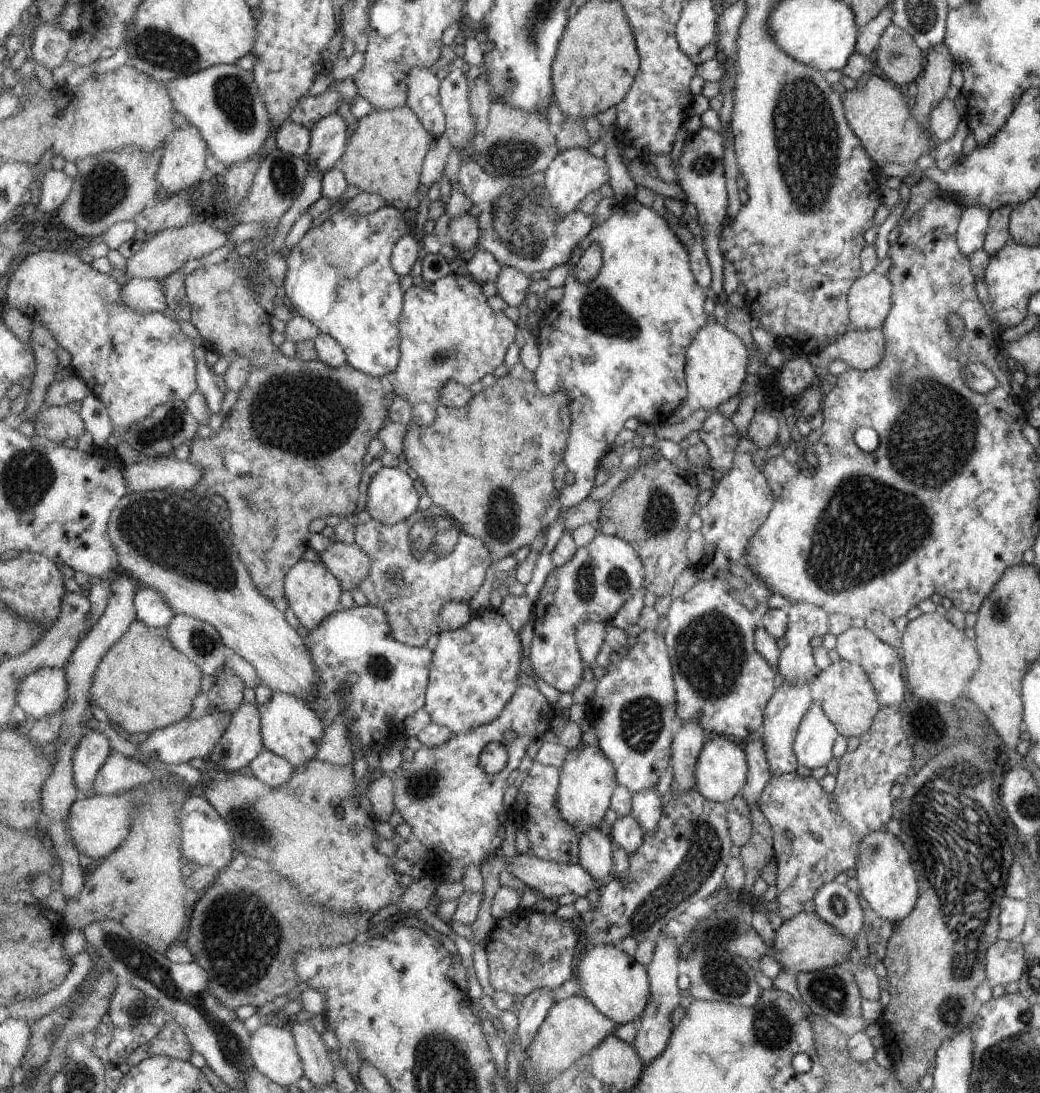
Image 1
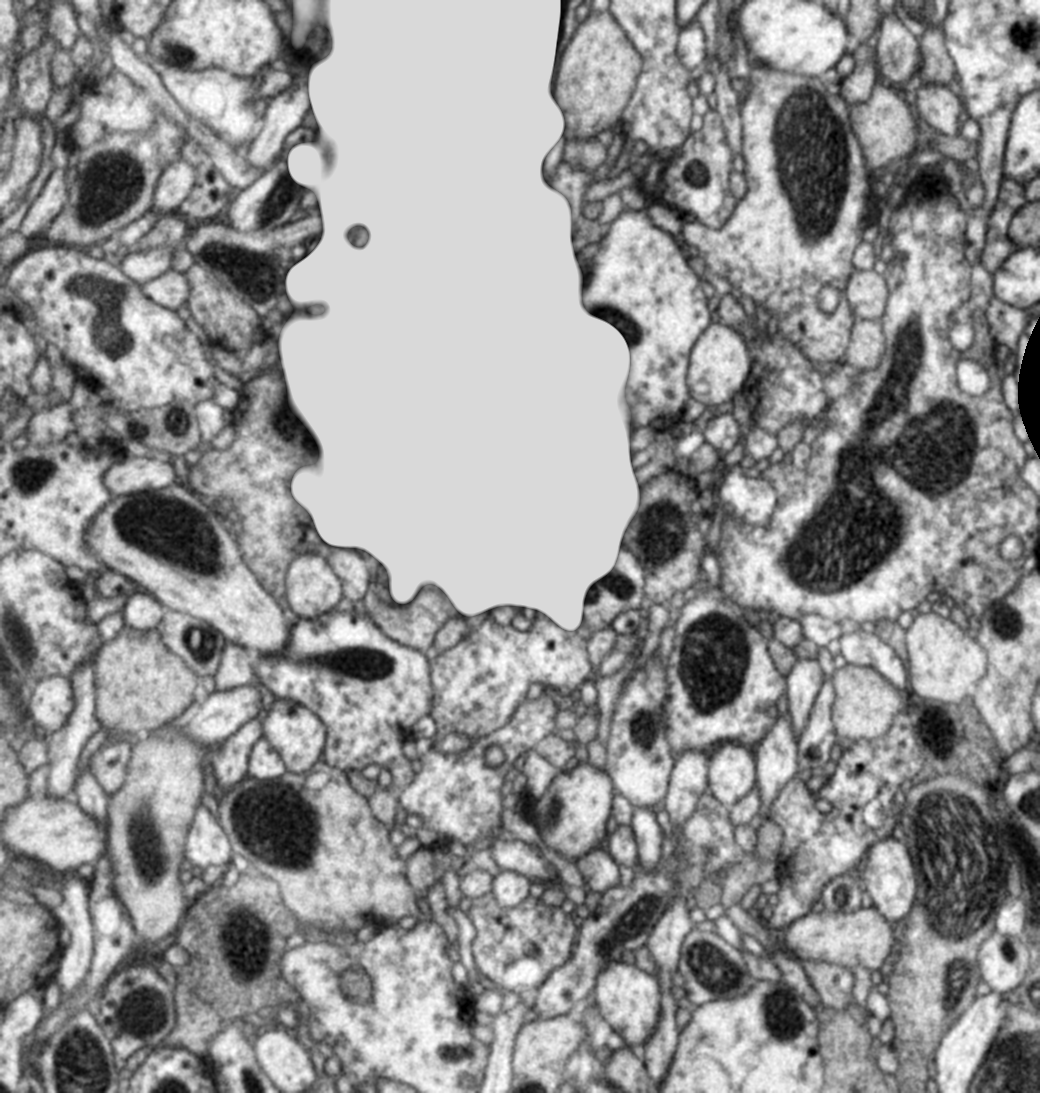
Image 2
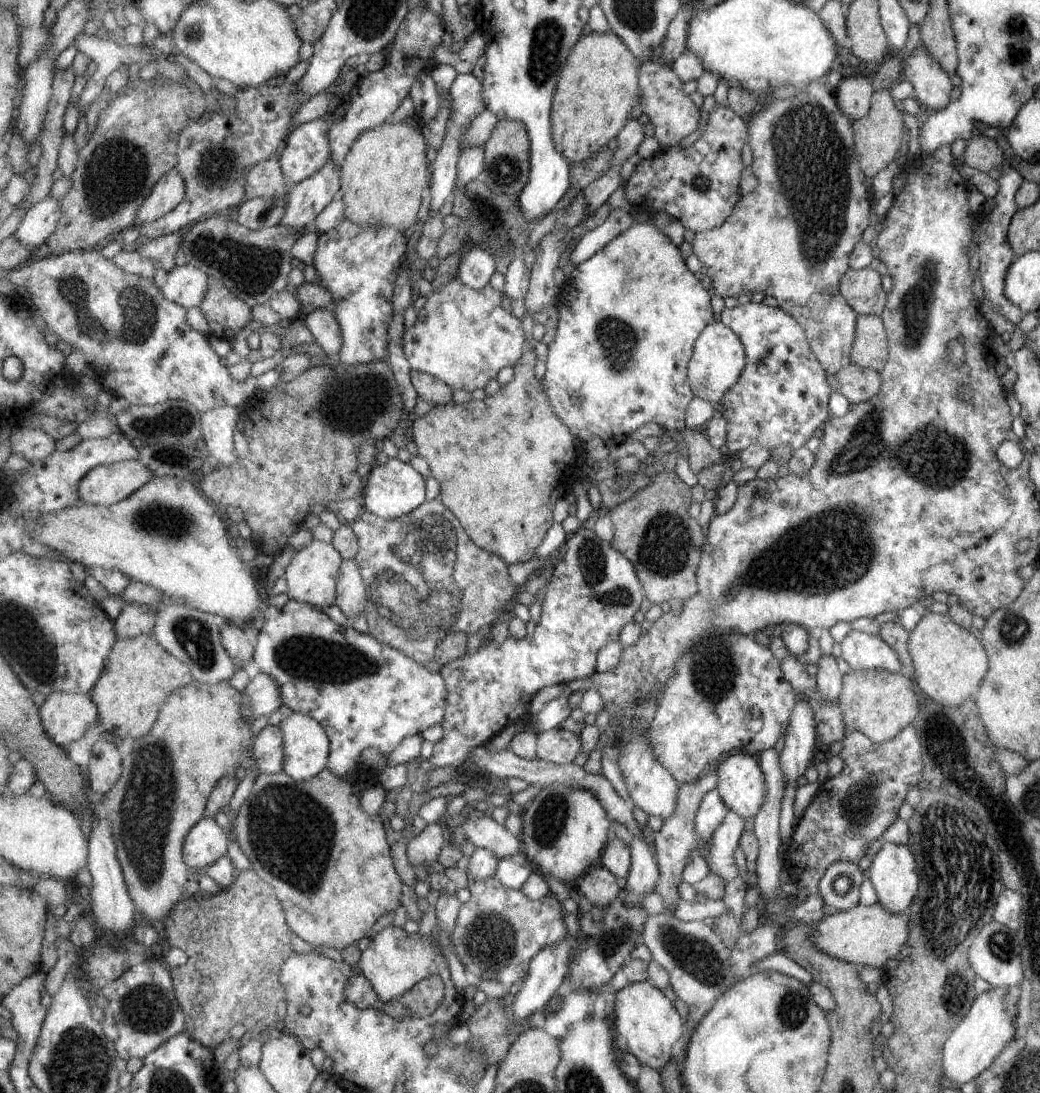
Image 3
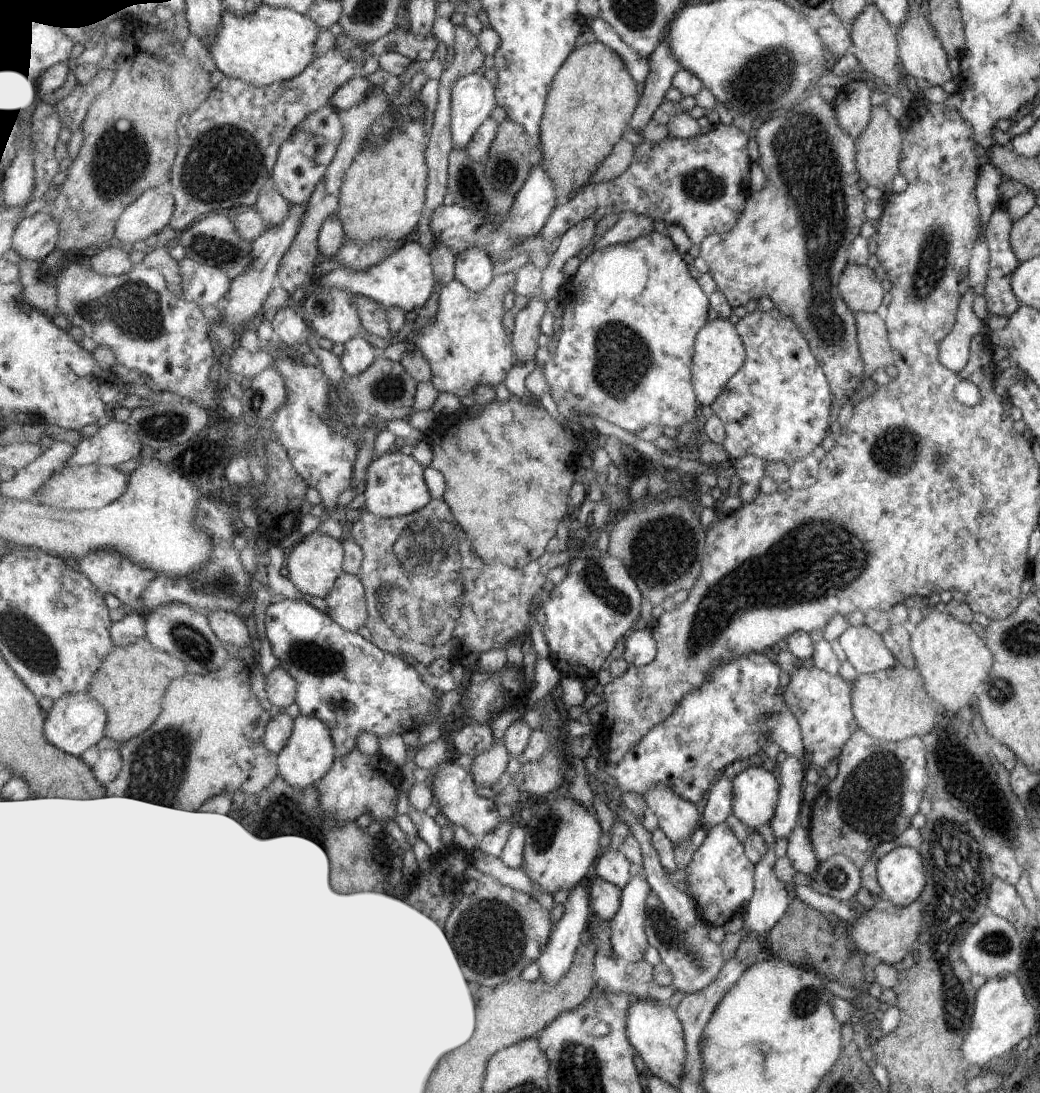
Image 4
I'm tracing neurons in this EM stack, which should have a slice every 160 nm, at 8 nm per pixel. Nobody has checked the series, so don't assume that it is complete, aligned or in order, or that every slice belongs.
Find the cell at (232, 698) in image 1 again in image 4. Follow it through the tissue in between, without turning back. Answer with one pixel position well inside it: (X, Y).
(231, 627)

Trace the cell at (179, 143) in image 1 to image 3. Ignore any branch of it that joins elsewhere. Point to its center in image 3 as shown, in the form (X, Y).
(172, 191)

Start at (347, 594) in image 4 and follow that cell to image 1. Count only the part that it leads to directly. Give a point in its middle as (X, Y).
(348, 561)

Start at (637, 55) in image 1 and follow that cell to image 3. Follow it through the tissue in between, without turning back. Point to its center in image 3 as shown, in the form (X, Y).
(601, 83)

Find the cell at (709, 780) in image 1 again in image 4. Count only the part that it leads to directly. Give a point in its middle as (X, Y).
(756, 791)

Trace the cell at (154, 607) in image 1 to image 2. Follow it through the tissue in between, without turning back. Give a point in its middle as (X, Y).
(144, 612)

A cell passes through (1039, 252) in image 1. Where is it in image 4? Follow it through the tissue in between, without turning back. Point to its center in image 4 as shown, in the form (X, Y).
(1036, 283)

